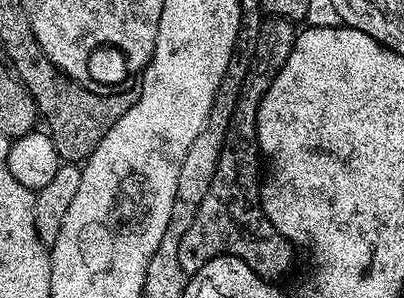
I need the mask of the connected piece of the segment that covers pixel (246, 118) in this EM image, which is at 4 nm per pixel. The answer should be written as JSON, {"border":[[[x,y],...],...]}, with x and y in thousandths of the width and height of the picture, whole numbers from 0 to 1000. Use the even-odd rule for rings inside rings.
{"border":[[[673,54],[653,64],[653,81],[644,87],[641,111],[631,121],[631,191],[621,201],[621,232],[611,242],[611,258],[601,268],[601,285],[592,295],[592,339],[582,349],[582,379],[572,389],[572,433],[562,443],[562,473],[552,483],[552,500],[542,510],[542,540],[532,550],[532,581],[522,591],[522,621],[512,631],[502,671],[488,681],[488,718],[478,732],[478,758],[458,772],[458,799],[448,799],[448,826],[438,826],[438,866],[448,876],[448,906],[458,916],[478,916],[498,906],[507,879],[517,879],[540,859],[574,859],[597,866],[629,906],[636,923],[651,930],[663,946],[688,943],[688,926],[700,926],[720,899],[720,869],[735,859],[733,836],[718,812],[698,792],[656,732],[656,705],[641,674],[641,621],[646,614],[646,527],[641,520],[641,480],[631,453],[636,450],[636,396],[631,366],[639,362],[656,302],[676,275],[676,262],[696,235],[696,221],[715,195],[720,151],[735,117],[735,94],[723,70],[700,67],[693,54]]]}

